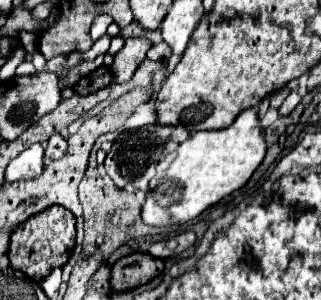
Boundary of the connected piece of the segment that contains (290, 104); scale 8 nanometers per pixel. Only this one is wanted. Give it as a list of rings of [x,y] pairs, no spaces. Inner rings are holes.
[[[292,90],[292,92],[290,92],[290,96],[288,96],[288,98],[282,102],[282,106],[278,108],[278,114],[280,114],[280,116],[288,116],[288,114],[296,108],[296,104],[298,104],[298,102],[300,102],[300,96],[298,96],[298,92],[296,92],[296,90]]]

